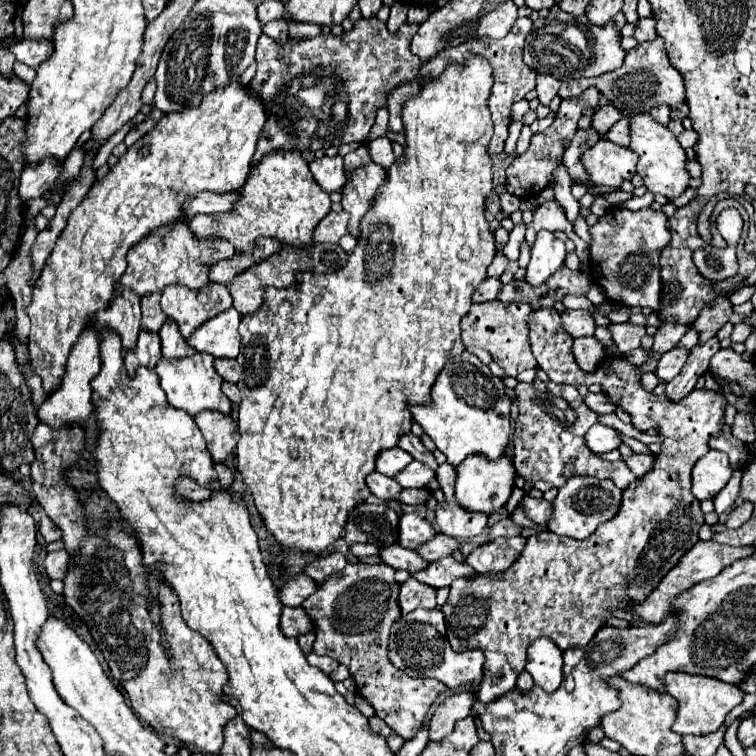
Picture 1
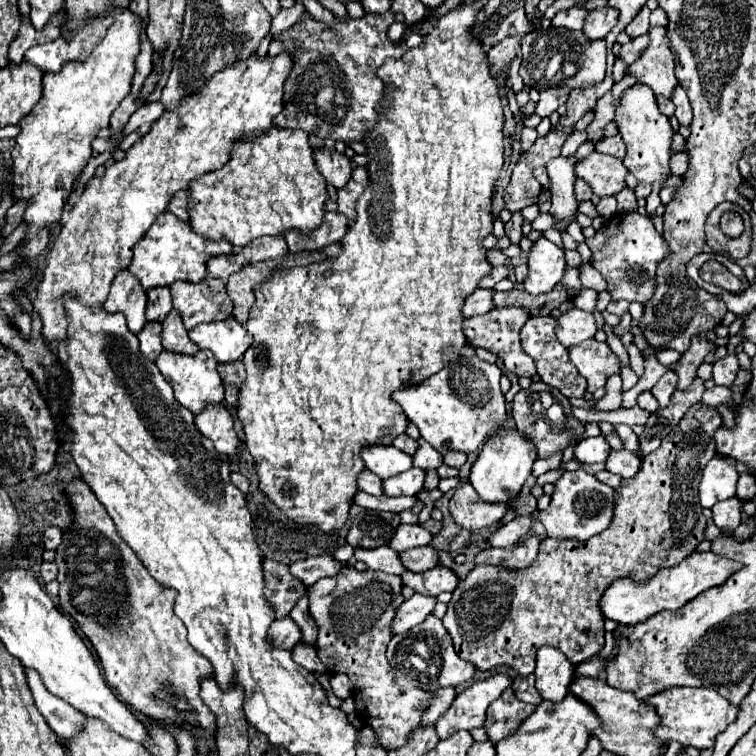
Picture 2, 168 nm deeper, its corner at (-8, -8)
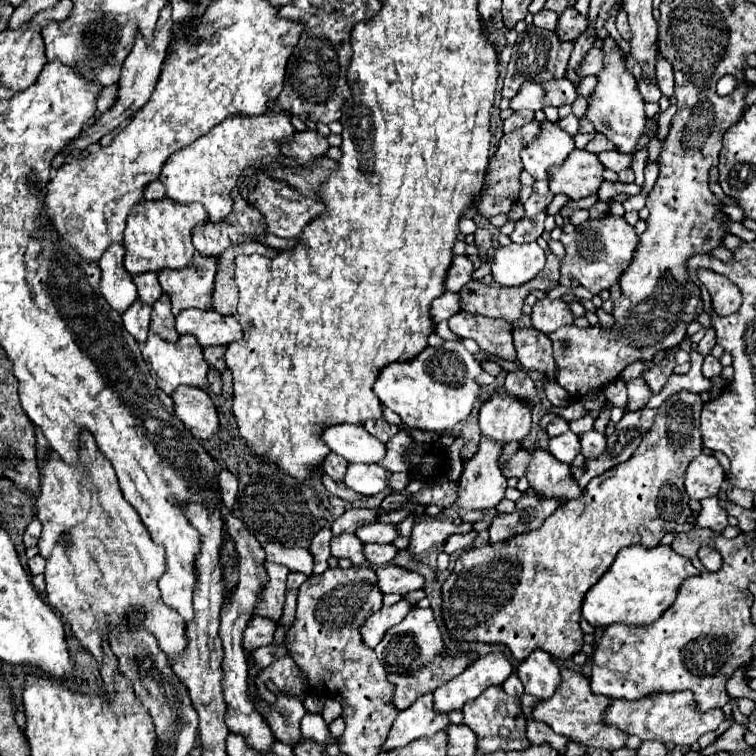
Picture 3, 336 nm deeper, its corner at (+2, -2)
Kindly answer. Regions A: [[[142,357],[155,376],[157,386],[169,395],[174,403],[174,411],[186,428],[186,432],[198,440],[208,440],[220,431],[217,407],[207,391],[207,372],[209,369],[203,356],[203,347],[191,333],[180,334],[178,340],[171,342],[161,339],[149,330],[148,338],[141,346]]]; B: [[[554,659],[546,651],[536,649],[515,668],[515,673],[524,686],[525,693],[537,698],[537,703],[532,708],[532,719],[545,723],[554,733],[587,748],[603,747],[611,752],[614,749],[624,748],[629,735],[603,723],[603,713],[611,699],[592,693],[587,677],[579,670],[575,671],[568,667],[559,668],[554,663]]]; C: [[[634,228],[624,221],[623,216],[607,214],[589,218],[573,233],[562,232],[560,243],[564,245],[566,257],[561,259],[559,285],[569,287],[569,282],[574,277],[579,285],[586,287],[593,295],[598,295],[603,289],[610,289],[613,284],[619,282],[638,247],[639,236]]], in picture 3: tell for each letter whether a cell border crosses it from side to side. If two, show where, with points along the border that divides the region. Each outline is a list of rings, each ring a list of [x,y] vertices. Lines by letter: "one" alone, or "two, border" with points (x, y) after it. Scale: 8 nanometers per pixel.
A: two, border (205, 389), (199, 386), (180, 384), (169, 395)
B: two, border (559, 668), (559, 685), (548, 698), (537, 700)
C: one

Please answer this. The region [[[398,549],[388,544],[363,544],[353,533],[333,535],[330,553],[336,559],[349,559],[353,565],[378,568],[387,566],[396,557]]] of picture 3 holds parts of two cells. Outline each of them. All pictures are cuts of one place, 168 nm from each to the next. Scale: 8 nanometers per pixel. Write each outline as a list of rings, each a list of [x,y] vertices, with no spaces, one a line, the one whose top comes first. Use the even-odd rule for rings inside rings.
[[[342,533],[340,535],[333,535],[330,540],[330,553],[336,559],[349,559],[353,565],[369,566],[371,563],[365,559],[365,554],[362,554],[362,541],[353,533]]]
[[[390,543],[388,544],[363,544],[362,554],[371,563],[371,567],[378,568],[387,566],[396,557],[398,549]]]

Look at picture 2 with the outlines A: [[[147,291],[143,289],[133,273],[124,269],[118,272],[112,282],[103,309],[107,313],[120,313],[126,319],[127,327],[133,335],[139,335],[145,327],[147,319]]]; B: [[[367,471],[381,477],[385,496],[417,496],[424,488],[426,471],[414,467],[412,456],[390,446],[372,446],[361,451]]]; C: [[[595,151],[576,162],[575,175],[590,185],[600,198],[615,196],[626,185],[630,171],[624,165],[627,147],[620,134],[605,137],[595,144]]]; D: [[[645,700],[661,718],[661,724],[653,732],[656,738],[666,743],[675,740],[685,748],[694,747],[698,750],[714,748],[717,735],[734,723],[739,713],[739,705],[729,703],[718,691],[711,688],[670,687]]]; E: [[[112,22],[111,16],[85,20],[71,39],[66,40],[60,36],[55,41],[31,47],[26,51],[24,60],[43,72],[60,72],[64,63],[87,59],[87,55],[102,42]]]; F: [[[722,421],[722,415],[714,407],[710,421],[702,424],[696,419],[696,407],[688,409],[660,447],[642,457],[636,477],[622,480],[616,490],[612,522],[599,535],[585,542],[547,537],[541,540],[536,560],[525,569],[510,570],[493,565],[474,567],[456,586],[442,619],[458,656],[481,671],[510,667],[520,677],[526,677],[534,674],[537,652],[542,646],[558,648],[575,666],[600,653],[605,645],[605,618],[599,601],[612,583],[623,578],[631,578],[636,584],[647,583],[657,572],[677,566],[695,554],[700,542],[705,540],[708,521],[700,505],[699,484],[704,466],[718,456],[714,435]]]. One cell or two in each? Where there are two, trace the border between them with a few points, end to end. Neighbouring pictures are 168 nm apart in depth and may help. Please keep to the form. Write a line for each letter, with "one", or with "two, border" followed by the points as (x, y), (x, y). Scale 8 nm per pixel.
A: one
B: two, border (413, 467), (398, 473), (383, 480)
C: two, border (595, 151), (598, 150), (623, 159)
D: one
E: one
F: one

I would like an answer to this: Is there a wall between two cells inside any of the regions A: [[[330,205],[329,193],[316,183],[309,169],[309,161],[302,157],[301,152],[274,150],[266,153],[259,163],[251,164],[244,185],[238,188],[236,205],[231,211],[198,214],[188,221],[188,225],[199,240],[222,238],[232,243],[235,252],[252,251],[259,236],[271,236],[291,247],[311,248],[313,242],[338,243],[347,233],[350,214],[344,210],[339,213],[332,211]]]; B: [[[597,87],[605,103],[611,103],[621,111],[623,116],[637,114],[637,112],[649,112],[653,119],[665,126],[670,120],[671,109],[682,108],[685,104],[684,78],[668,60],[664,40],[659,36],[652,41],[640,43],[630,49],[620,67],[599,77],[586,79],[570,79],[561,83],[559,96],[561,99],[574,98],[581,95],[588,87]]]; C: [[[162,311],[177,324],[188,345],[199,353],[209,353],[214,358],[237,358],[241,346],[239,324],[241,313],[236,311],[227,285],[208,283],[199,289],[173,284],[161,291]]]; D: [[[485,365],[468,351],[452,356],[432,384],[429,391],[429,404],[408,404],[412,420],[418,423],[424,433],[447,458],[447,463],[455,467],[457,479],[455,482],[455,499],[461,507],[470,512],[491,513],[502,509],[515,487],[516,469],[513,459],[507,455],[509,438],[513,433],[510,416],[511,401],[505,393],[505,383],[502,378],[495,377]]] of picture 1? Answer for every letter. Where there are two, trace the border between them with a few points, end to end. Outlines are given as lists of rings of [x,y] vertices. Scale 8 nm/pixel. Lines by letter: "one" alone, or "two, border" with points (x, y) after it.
A: two, border (330, 209), (313, 228), (313, 241)
B: two, border (671, 108), (662, 102), (654, 106), (649, 112)
C: two, border (233, 306), (208, 318), (186, 338)
D: two, border (505, 453), (495, 458), (490, 458), (481, 452), (471, 453), (455, 468)

